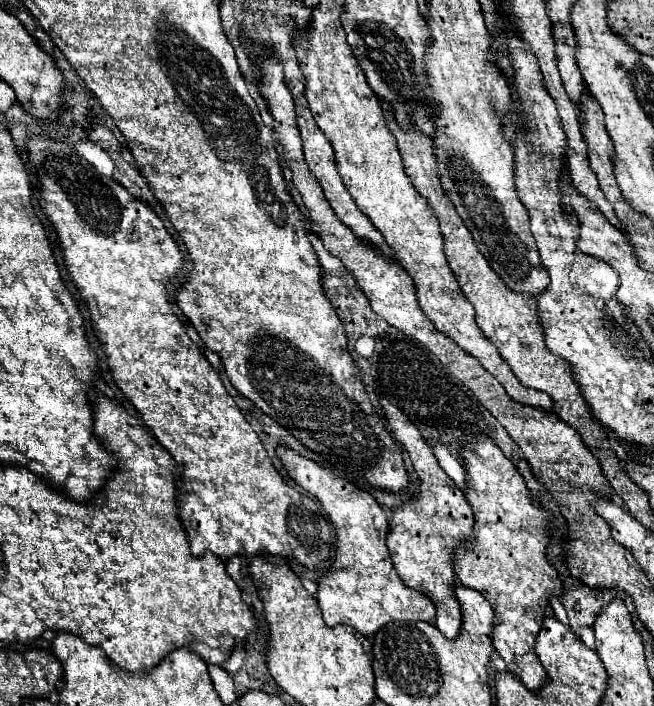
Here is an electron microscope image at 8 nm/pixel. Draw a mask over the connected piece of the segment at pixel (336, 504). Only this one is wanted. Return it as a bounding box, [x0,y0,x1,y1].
[277,444,435,636]

